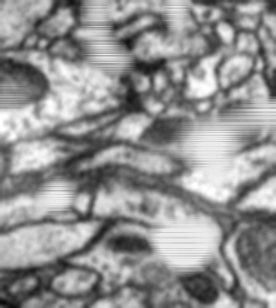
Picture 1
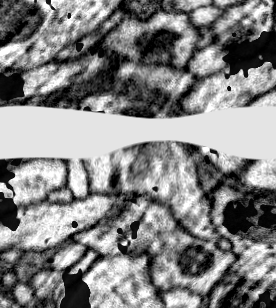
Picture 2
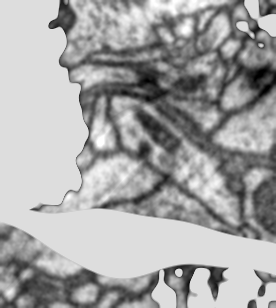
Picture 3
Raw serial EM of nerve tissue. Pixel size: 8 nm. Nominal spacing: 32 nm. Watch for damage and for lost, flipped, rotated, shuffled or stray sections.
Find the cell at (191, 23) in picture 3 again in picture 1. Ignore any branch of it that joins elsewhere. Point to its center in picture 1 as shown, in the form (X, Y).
(161, 81)

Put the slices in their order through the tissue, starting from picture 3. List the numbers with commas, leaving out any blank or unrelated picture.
3, 2, 1

